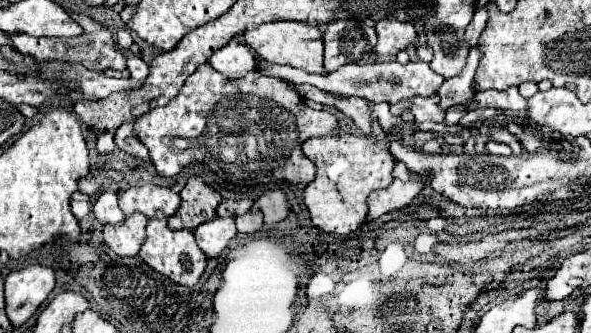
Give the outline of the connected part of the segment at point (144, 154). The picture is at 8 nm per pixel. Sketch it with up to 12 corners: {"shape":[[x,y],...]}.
{"shape":[[134,120],[124,122],[114,134],[122,152],[148,160],[146,146],[134,136]]}

